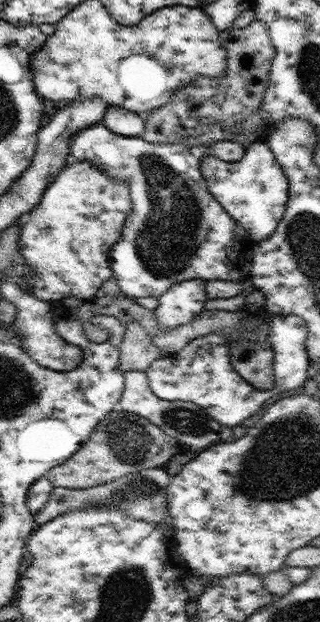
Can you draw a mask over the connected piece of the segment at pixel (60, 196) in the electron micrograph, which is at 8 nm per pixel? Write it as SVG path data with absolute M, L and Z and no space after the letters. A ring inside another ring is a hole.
M73 159L55 174L54 182L48 185L39 204L29 213L29 220L20 226L19 250L30 270L37 275L29 277L29 292L33 296L45 302L61 301L68 296L91 299L101 284L113 277L109 249L119 240L131 210L129 189L124 180L109 178L90 160Z

